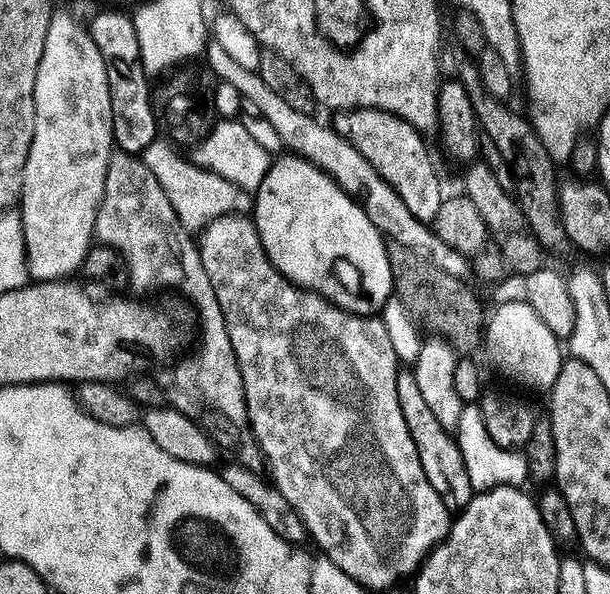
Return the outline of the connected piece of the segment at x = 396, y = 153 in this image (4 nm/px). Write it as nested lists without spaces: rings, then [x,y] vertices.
[[[355,107],[352,111],[338,111],[332,116],[331,126],[340,133],[380,175],[403,197],[403,203],[420,223],[432,224],[442,196],[437,195],[437,171],[425,148],[422,132],[417,131],[399,116],[374,107]]]

